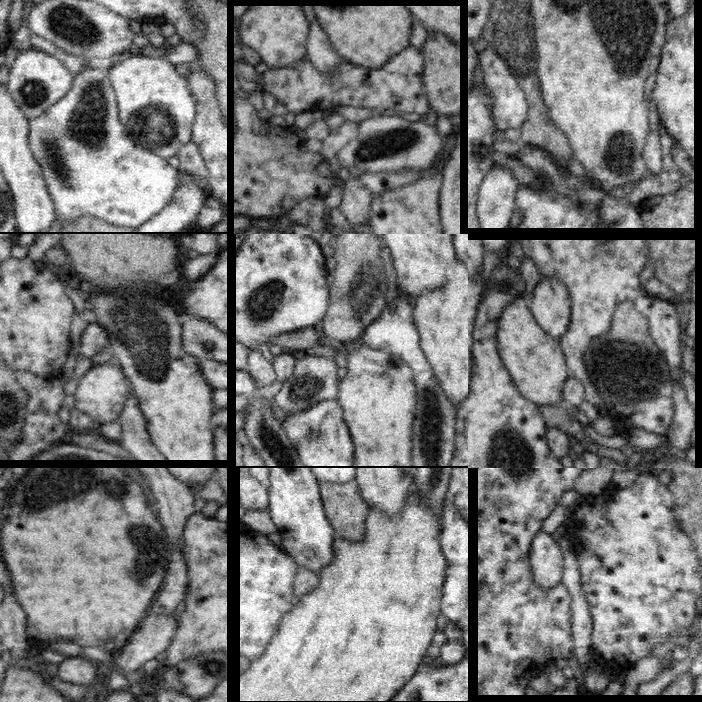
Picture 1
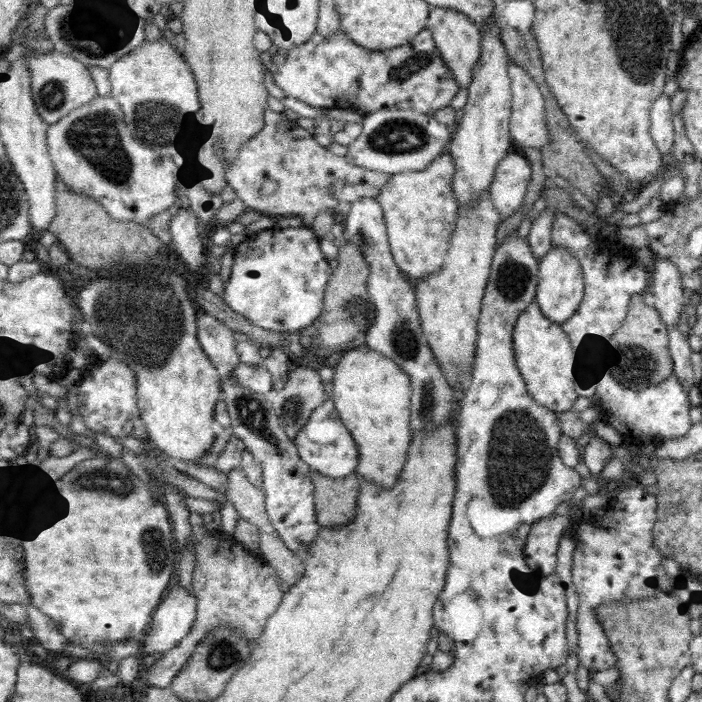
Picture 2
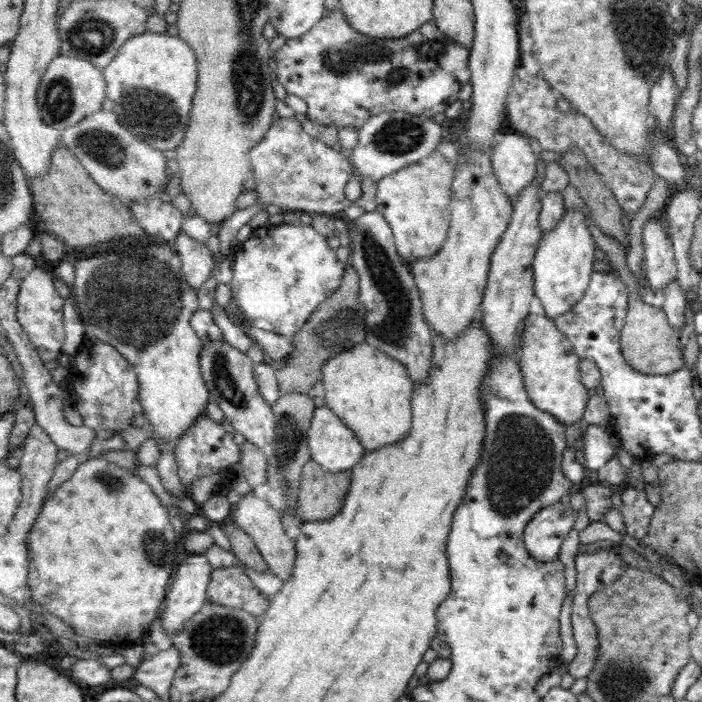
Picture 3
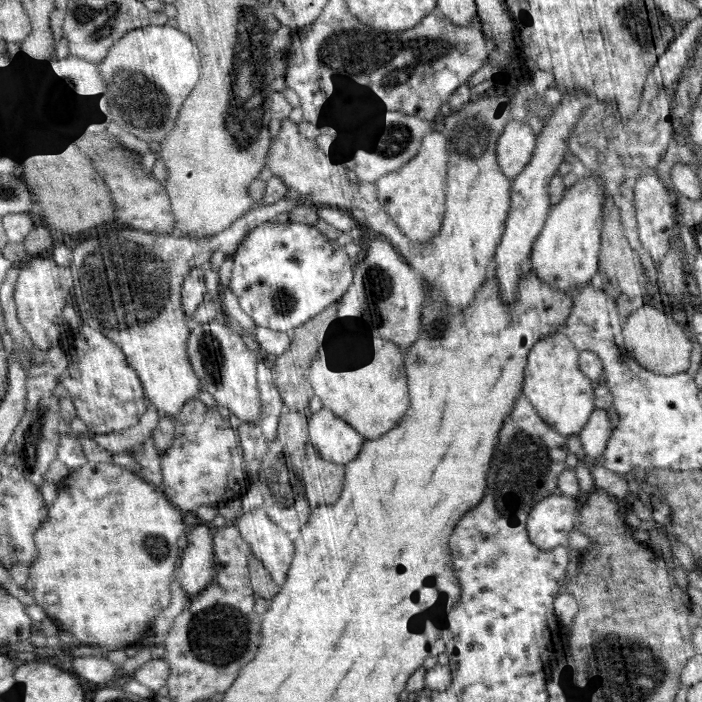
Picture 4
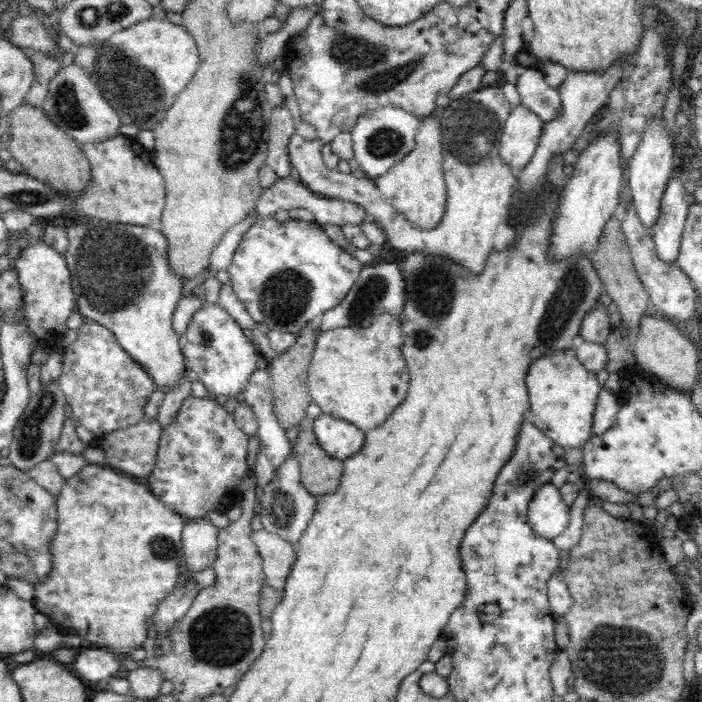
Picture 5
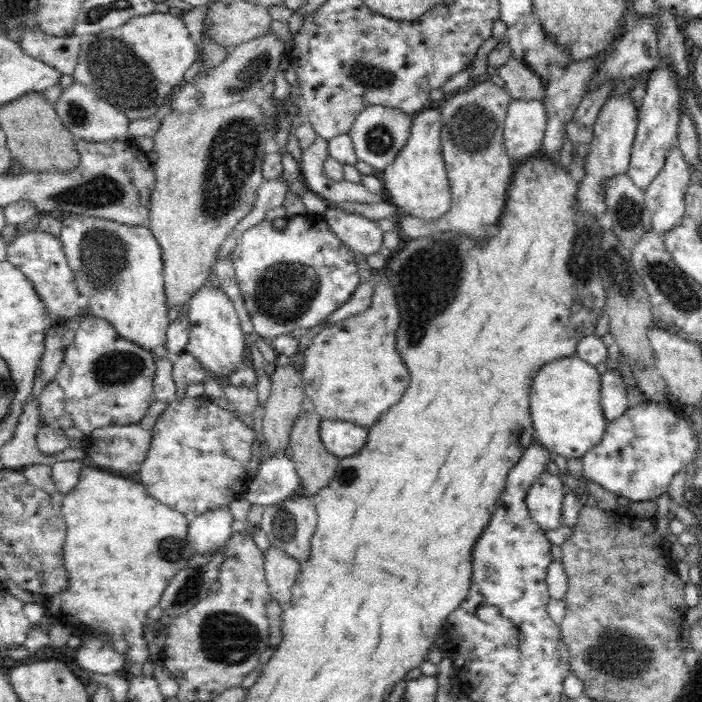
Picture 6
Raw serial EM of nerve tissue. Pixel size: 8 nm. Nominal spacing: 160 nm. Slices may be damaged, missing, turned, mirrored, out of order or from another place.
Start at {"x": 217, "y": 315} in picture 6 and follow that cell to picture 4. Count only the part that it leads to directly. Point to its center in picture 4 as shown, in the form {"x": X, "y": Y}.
{"x": 220, "y": 358}

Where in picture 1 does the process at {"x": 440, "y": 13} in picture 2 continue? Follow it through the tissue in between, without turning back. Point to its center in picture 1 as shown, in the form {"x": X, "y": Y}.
{"x": 451, "y": 72}

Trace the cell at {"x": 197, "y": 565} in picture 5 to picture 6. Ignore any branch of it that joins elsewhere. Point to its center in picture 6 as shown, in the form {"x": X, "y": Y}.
{"x": 209, "y": 532}

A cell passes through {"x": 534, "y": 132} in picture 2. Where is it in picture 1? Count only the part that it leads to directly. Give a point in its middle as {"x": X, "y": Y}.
{"x": 510, "y": 102}

